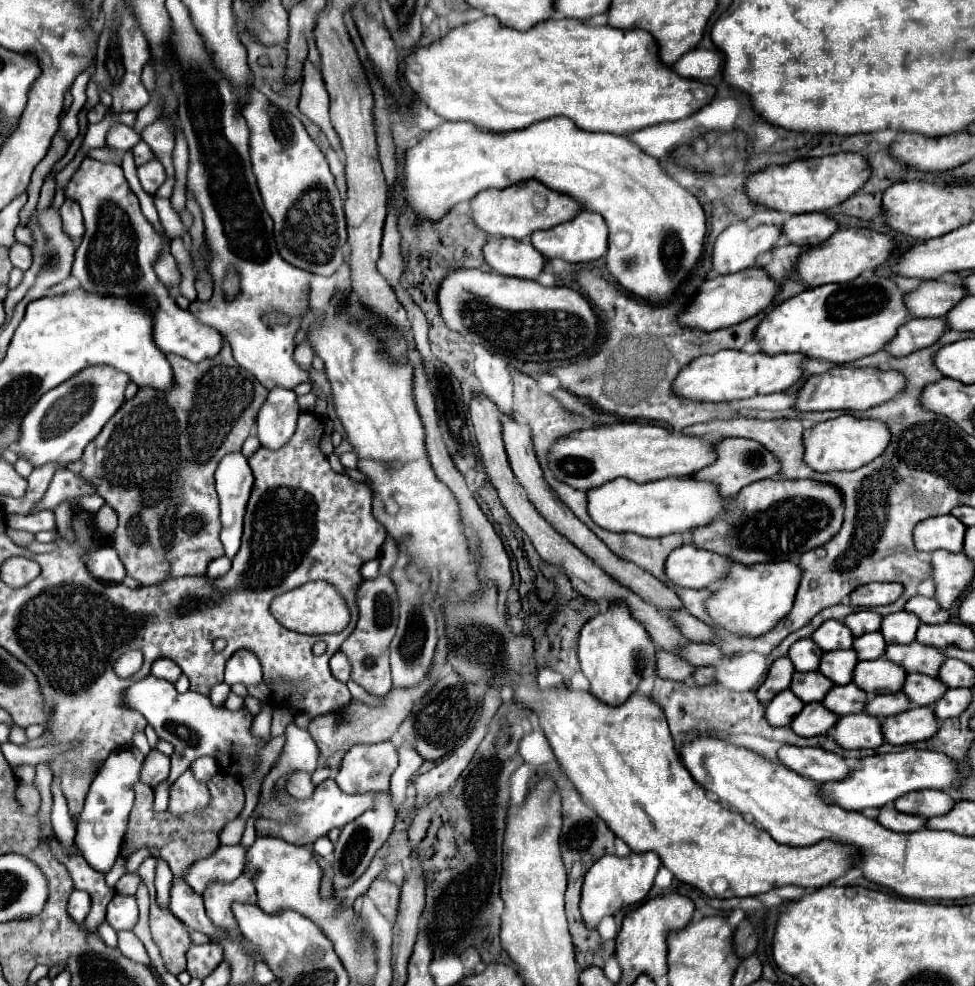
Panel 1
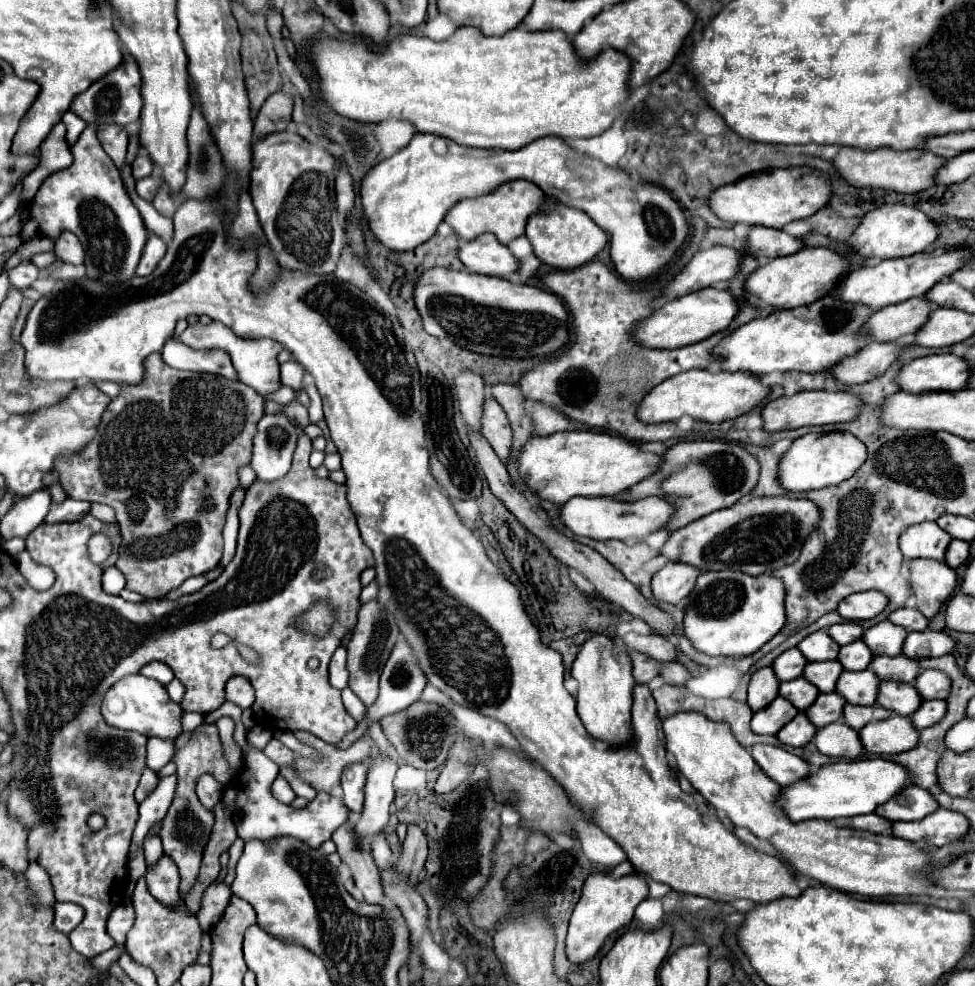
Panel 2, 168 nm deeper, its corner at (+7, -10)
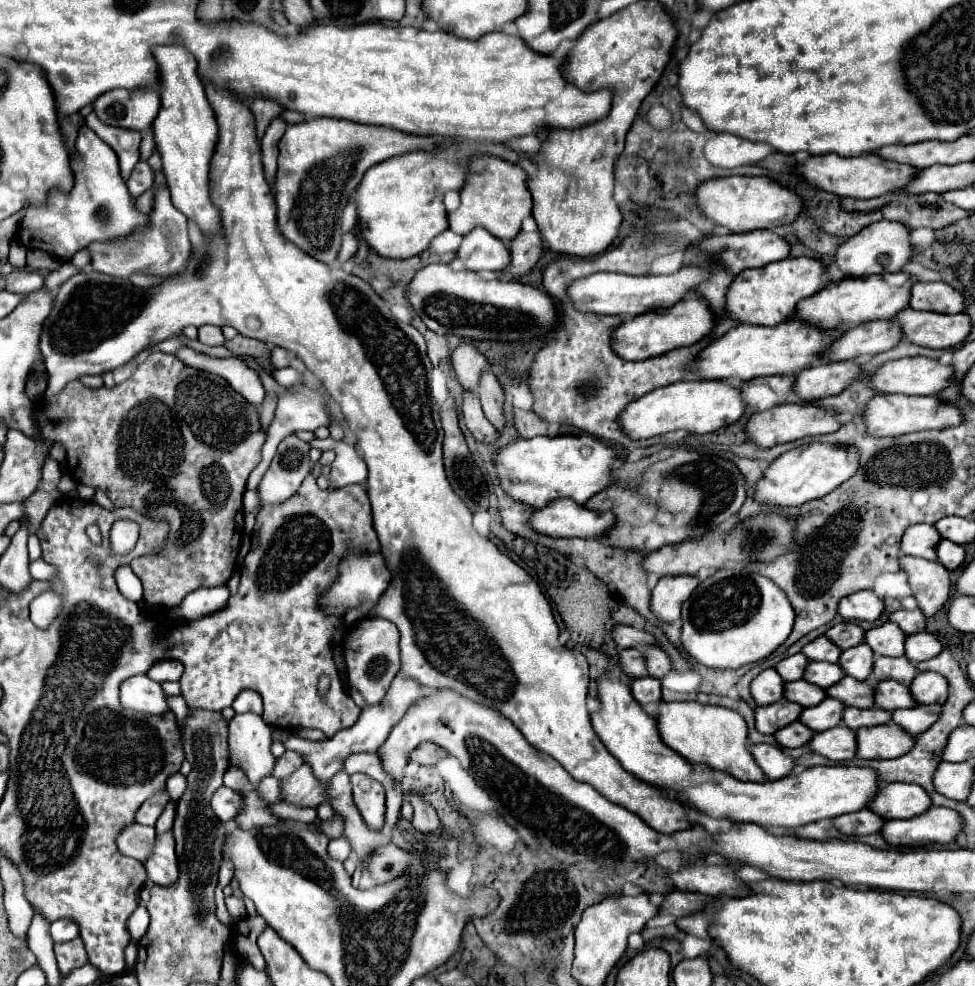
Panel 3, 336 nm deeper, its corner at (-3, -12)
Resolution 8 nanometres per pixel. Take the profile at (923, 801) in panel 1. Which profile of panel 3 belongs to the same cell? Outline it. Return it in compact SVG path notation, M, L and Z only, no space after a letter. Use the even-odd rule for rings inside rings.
M884 783L868 803L868 809L882 815L882 819L910 819L904 815L920 815L930 805L926 791L914 783Z

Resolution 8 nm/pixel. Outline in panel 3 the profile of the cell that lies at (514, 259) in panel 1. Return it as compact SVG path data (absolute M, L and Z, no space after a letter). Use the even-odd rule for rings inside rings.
M476 227L462 237L456 258L450 263L455 270L502 271L510 263L508 247L486 229Z

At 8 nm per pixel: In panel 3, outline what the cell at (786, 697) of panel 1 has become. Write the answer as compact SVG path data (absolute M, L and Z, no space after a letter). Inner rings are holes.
M786 699L774 703L774 705L766 705L766 707L756 707L756 729L760 733L772 735L774 731L778 731L780 727L790 725L792 721L798 719L802 707L796 703L790 703Z

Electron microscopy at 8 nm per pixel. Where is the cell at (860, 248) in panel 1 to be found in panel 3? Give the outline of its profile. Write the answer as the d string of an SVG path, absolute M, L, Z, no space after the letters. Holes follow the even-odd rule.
M798 257L798 259L782 259L782 261L774 261L766 267L760 267L760 269L748 269L748 271L742 271L740 275L734 277L728 293L726 293L726 315L738 323L748 323L748 325L778 325L778 323L784 323L796 309L796 303L800 299L806 299L806 297L812 297L814 293L818 293L822 287L828 285L826 279L822 279L820 275L824 275L826 269L820 265L820 261L812 259L812 257Z

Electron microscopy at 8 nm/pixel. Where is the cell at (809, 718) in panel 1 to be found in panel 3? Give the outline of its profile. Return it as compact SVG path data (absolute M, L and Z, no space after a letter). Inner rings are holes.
M794 721L794 723L790 723L790 725L782 727L782 729L778 729L778 731L774 733L774 737L776 737L776 741L778 741L780 747L790 747L790 749L794 749L794 747L806 745L806 743L812 739L812 731L810 731L806 725L802 725L800 721Z

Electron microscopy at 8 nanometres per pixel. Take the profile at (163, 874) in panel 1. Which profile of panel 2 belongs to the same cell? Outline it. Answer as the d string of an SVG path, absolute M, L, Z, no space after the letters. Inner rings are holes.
M146 837L144 839L144 859L146 859L146 865L156 865L156 861L164 855L162 851L162 843L160 843L160 837Z

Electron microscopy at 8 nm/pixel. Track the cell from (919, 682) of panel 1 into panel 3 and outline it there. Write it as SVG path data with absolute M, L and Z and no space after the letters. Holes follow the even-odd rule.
M878 681L874 685L874 705L884 707L886 711L916 707L908 687L898 681Z

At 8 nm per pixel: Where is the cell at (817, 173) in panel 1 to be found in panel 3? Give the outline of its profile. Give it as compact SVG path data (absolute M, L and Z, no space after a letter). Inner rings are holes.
M716 177L700 183L694 191L694 201L704 217L716 225L724 225L732 233L748 233L756 229L770 229L772 225L792 223L804 209L804 203L796 193L780 187L768 177Z

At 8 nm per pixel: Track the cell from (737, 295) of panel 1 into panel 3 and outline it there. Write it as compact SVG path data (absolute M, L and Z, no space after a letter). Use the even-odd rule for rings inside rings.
M700 297L682 299L674 303L674 307L648 311L644 315L622 321L612 331L612 351L626 361L644 361L648 357L662 355L670 349L688 347L688 345L698 343L702 337L706 337L714 329L714 325L716 325L714 315L708 309L708 303L704 299Z

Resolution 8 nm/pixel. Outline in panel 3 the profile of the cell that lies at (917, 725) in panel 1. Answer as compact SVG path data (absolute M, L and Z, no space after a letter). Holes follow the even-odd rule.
M888 723L878 727L864 727L856 731L856 757L860 759L896 759L914 745L914 737L902 727Z

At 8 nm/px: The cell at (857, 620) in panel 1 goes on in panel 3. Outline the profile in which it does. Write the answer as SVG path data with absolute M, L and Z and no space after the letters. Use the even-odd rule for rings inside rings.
M842 621L842 623L834 625L834 627L830 627L824 635L830 641L834 641L842 651L864 641L864 629L858 627L856 623L850 623L850 621Z

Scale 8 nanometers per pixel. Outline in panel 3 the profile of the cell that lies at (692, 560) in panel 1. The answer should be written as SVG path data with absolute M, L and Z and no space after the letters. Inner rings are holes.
M676 575L676 577L662 577L656 587L652 589L650 607L658 621L674 623L680 619L682 603L692 595L698 581L690 575Z

